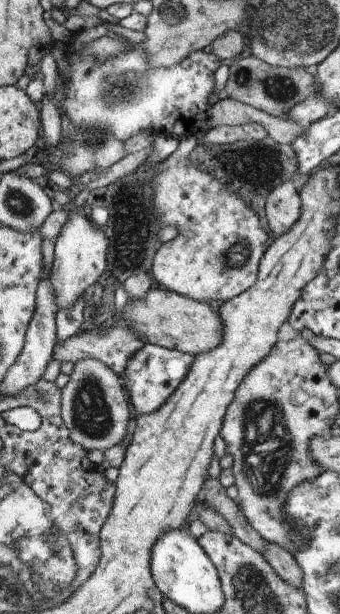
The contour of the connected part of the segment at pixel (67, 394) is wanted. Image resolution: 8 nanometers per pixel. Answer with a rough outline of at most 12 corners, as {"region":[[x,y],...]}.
{"region":[[95,358],[60,392],[69,438],[88,450],[129,433],[122,382]]}

